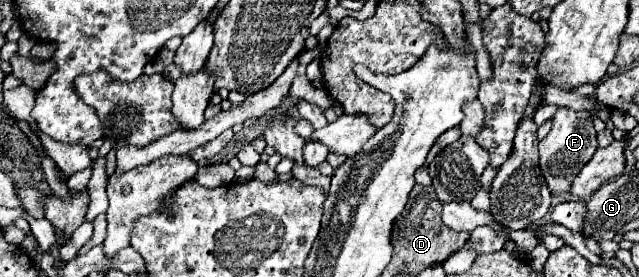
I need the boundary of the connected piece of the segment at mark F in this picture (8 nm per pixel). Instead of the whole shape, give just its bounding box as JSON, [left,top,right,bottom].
[539,108,597,192]

